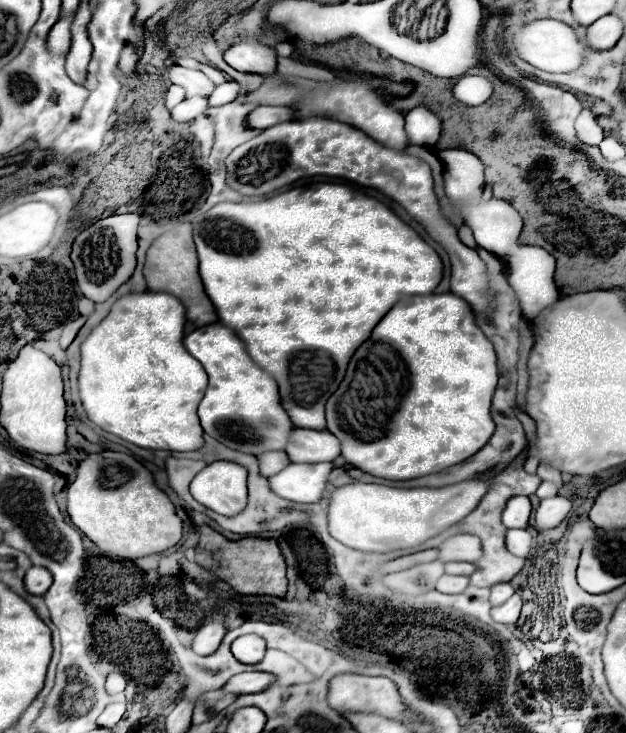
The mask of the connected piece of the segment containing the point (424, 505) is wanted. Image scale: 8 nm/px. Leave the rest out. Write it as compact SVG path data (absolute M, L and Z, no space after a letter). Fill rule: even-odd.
M492 472L444 488L392 488L384 484L346 484L332 492L328 532L348 548L362 552L392 552L414 548L468 516L490 490Z

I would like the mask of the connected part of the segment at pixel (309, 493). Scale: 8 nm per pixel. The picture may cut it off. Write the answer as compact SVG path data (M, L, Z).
M330 462L322 464L288 464L276 476L268 478L270 490L292 502L318 502L324 496L328 474L332 472Z

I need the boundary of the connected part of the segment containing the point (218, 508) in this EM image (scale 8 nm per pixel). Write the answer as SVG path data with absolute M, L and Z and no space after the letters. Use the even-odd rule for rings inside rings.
M218 460L202 468L190 482L190 494L222 516L234 516L246 506L248 472L236 462Z

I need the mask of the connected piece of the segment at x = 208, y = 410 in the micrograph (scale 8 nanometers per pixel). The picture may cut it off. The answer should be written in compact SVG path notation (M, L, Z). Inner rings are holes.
M214 322L186 334L184 348L208 374L208 388L198 406L204 432L228 448L254 456L268 450L284 450L294 426L280 404L276 380L262 368L254 366L244 342L230 332L230 328Z

